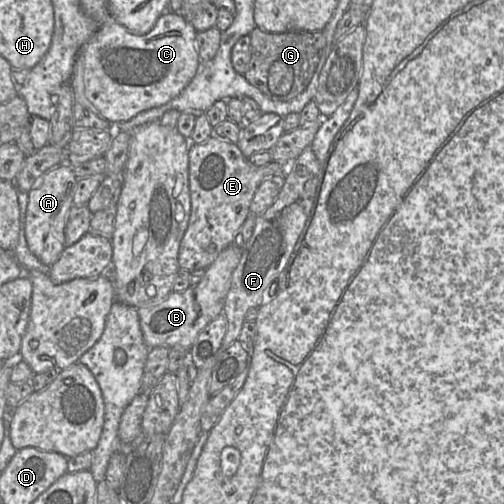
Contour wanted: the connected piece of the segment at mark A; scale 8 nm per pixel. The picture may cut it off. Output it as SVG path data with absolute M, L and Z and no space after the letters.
M64 162L46 172L28 192L24 232L30 251L46 266L52 266L65 246L65 227L78 178Z

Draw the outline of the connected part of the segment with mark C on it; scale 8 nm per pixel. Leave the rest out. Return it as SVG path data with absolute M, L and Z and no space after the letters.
M168 8L153 29L144 35L133 33L115 20L105 23L80 50L86 97L110 123L130 120L140 112L166 104L185 89L197 72L200 57L196 48L196 34L196 29L187 19Z

